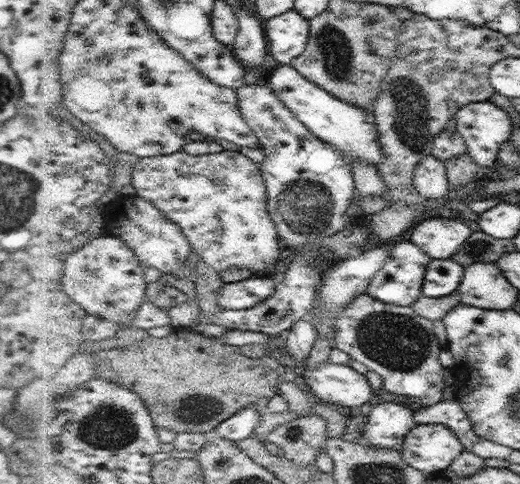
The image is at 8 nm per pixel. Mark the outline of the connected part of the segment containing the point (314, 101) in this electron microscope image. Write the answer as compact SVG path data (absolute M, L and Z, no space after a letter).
M281 64L274 70L268 71L266 82L275 90L275 93L307 124L307 127L316 133L321 139L325 139L327 143L336 145L343 155L355 164L358 159L373 164L375 167L385 164L388 160L388 155L384 154L384 147L380 140L380 131L377 121L376 112L365 109L360 105L350 101L341 99L338 95L327 91L327 88L321 87L318 83L311 81L302 71L292 64Z

